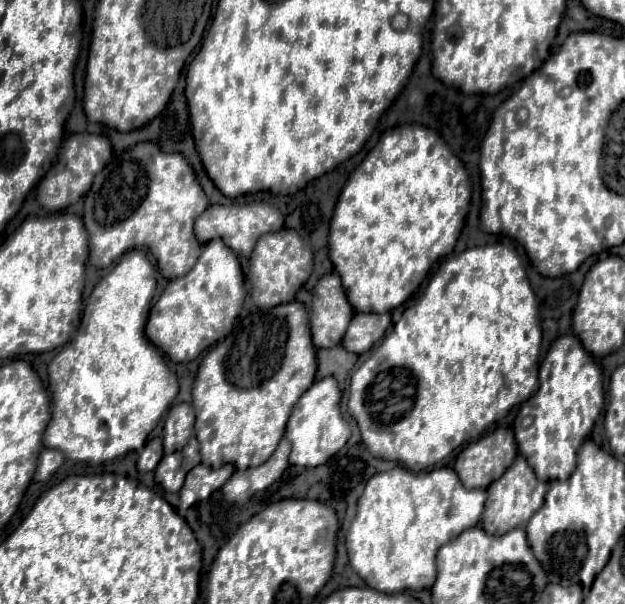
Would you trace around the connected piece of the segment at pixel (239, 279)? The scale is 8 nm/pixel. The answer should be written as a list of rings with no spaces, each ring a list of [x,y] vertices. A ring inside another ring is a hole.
[[[213,239],[213,243],[203,247],[199,261],[187,275],[169,281],[149,313],[145,333],[153,345],[169,355],[171,361],[193,361],[231,331],[243,307],[243,299],[245,287],[239,259],[221,239]]]

